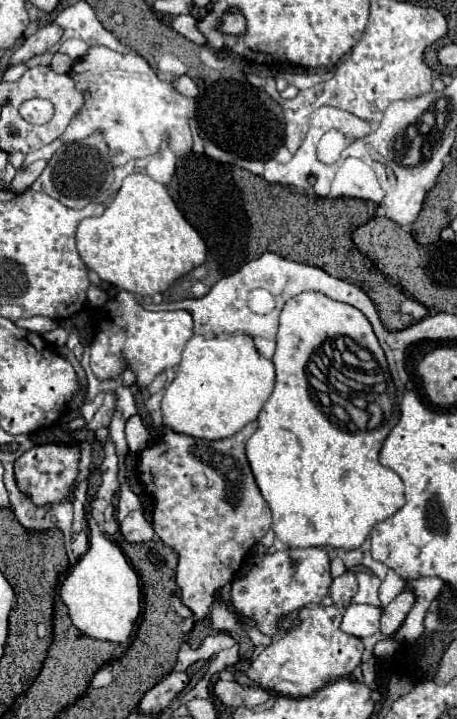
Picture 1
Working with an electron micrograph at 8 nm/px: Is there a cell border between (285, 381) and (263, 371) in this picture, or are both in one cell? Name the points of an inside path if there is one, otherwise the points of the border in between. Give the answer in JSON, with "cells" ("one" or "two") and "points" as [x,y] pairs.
{"cells":"two","points":[[237,433],[247,423],[258,419],[263,405],[273,392],[276,373],[272,360]]}

